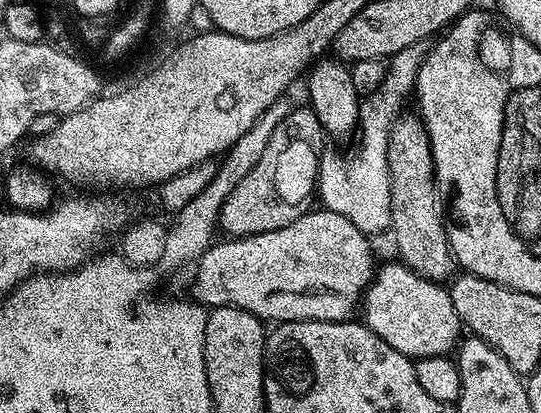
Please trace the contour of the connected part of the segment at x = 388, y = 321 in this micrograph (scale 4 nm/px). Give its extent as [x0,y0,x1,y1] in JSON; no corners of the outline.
[361,261,464,360]

